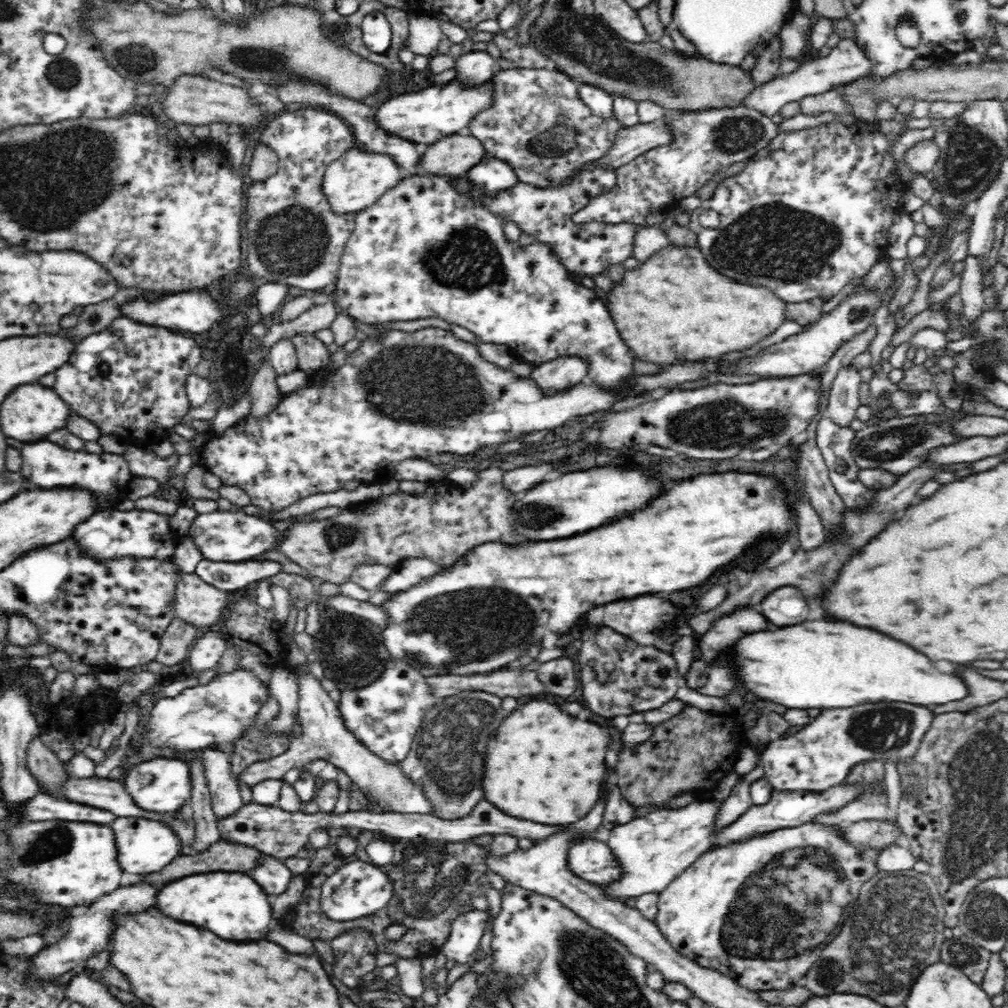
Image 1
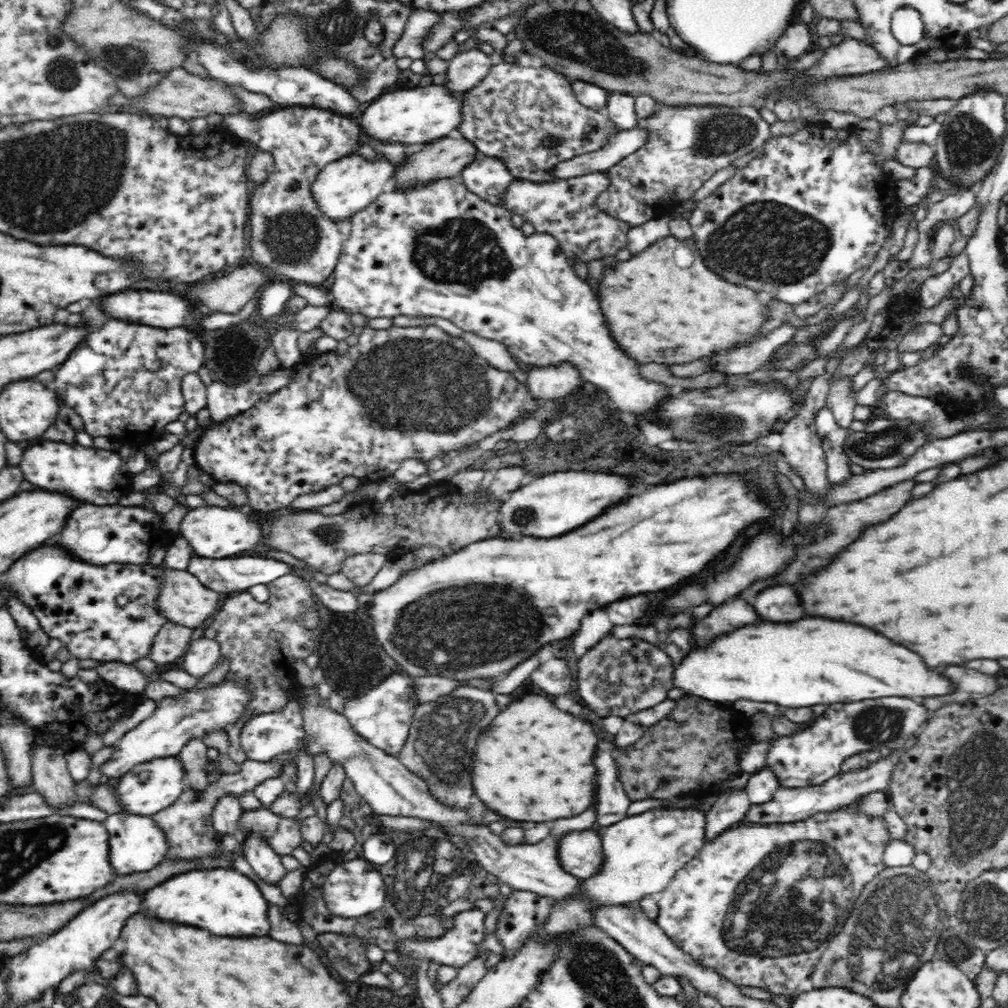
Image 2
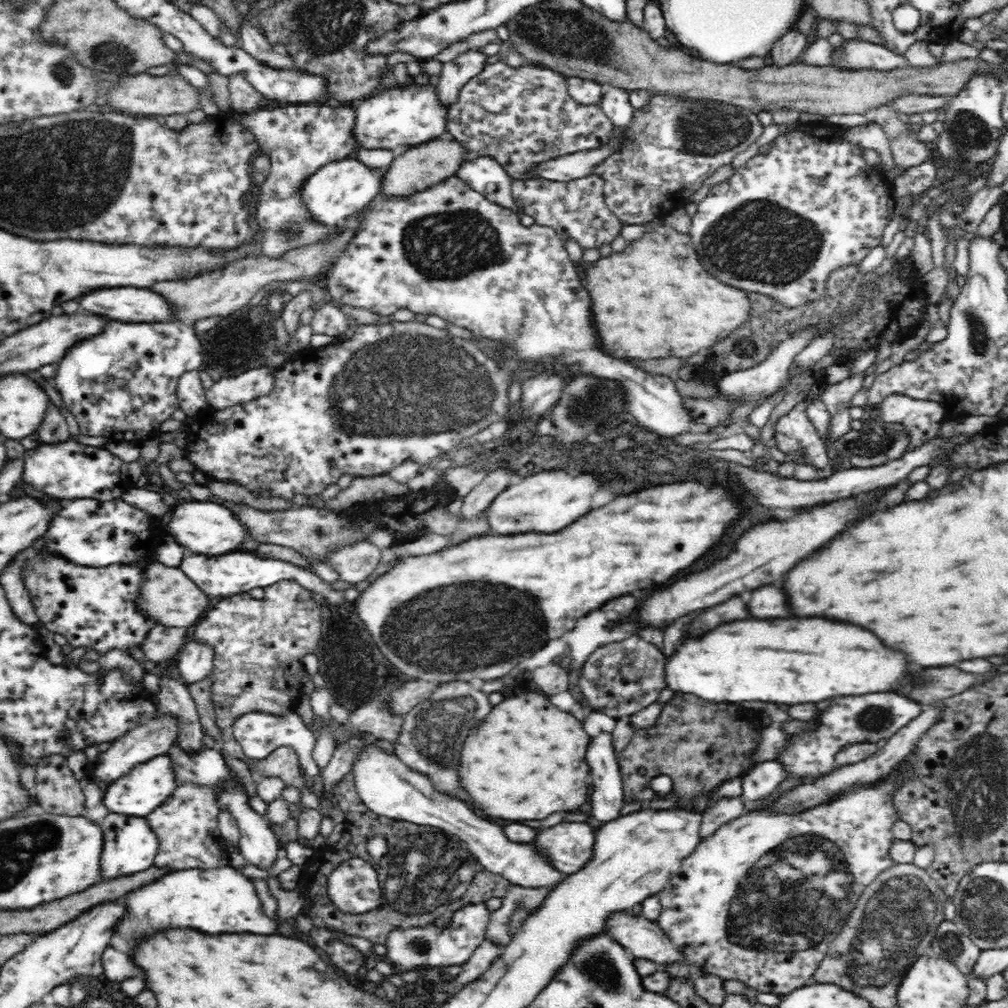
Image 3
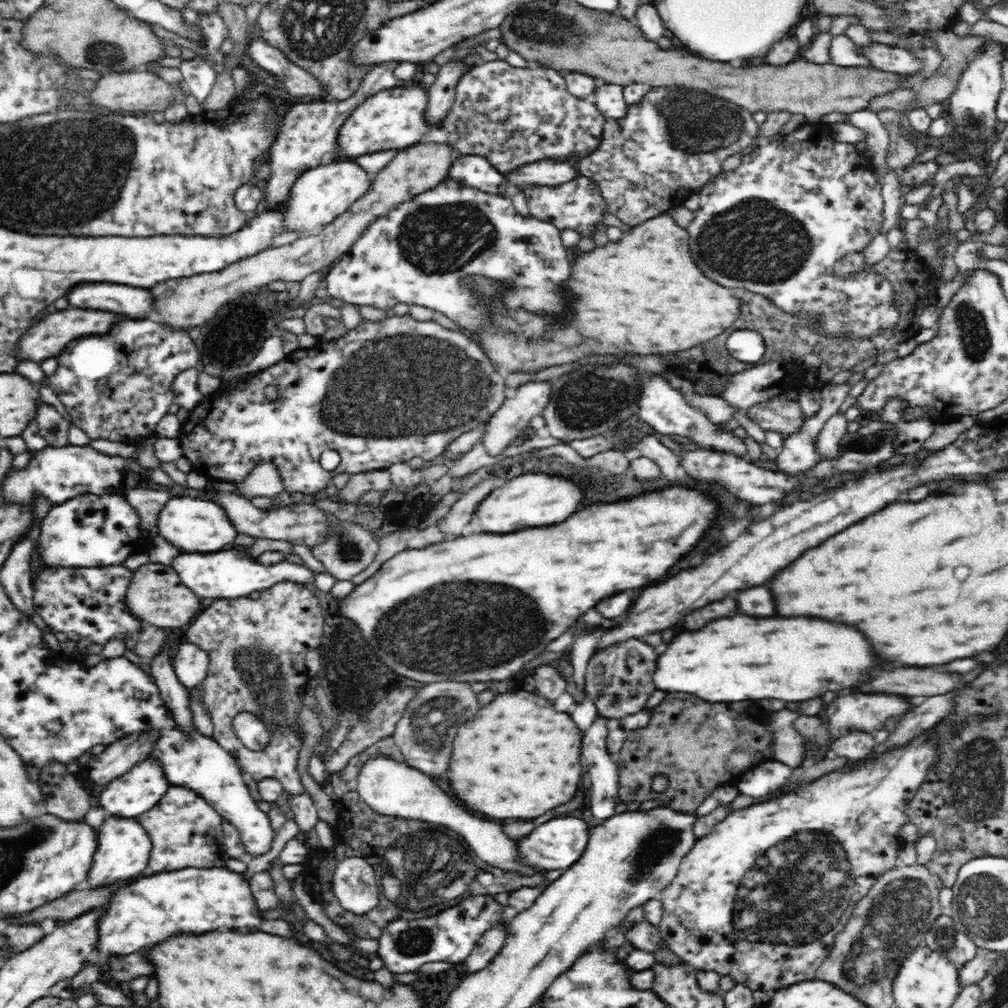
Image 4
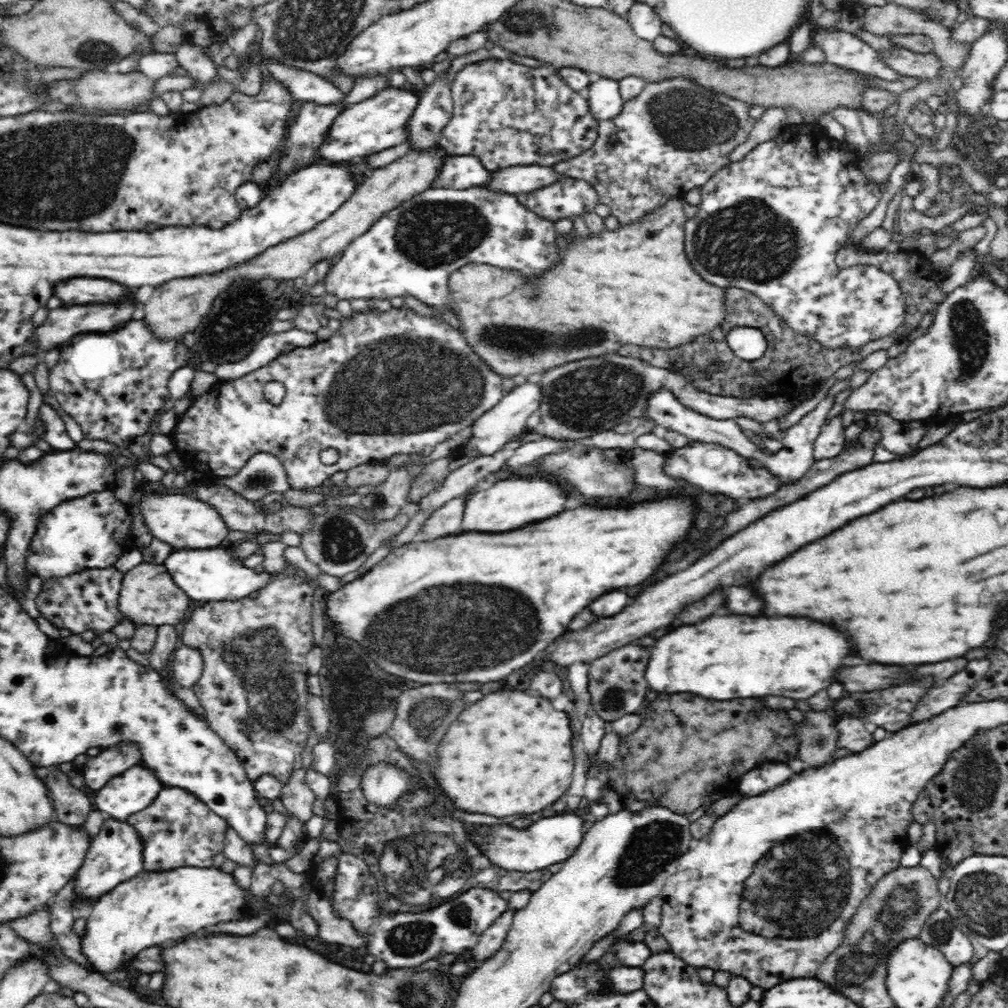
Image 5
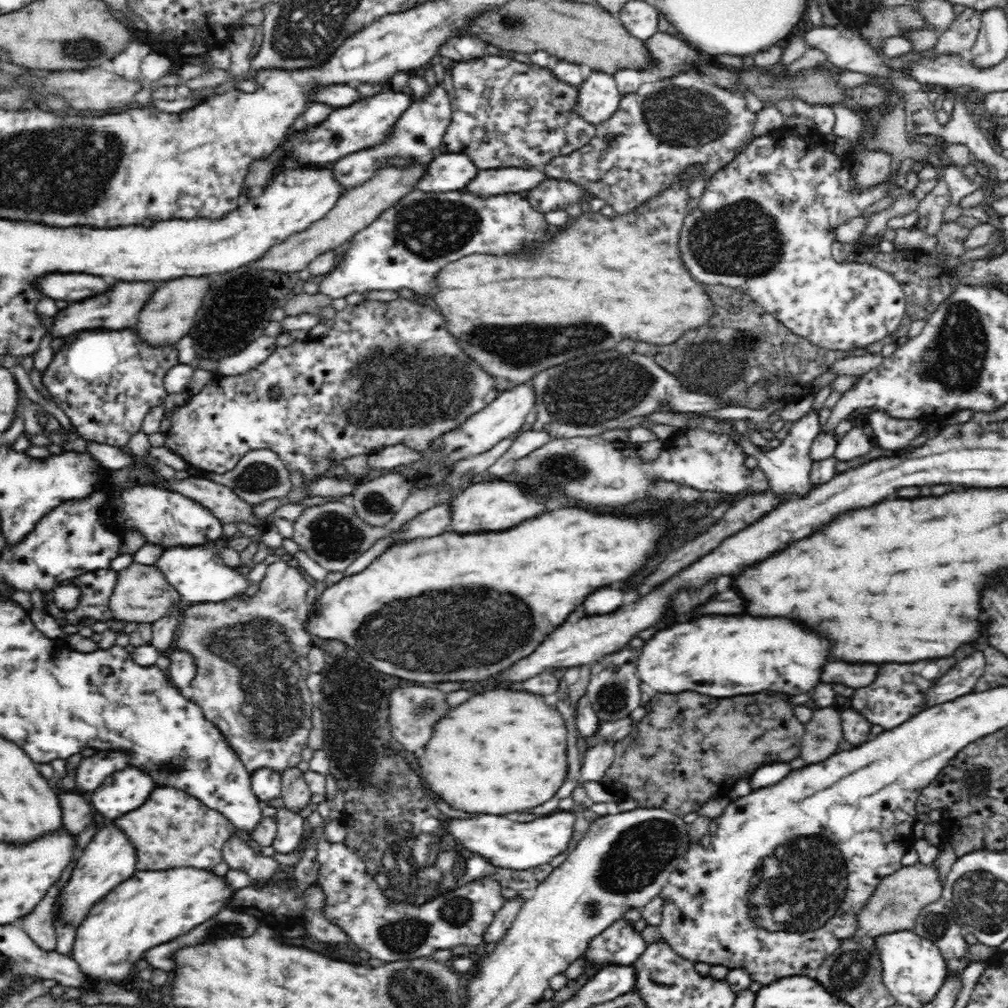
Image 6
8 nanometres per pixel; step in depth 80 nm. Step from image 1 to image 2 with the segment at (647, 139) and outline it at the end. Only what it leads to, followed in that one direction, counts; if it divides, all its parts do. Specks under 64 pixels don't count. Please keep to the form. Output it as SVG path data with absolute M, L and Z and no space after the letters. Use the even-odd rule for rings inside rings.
M636 126L629 130L619 130L616 135L611 136L610 142L604 148L558 163L553 168L553 174L558 179L566 179L590 172L606 172L607 169L618 164L623 157L630 156L646 143L646 128Z

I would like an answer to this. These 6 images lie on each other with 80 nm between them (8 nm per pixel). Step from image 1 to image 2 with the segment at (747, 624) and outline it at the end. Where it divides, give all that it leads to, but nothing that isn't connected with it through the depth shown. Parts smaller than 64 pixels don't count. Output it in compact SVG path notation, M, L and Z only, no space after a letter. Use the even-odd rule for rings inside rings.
M744 600L726 602L700 620L700 624L692 630L692 638L696 644L710 644L714 636L722 636L722 632L730 632L730 628L742 628L742 624L756 624L756 620L758 614Z

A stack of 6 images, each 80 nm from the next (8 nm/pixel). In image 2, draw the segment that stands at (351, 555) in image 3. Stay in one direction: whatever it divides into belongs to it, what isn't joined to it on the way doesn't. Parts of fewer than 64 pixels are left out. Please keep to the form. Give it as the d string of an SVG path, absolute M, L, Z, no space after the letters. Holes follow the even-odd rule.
M360 554L346 558L342 564L342 573L357 584L359 587L366 587L372 582L379 571L387 564L388 559L378 554Z

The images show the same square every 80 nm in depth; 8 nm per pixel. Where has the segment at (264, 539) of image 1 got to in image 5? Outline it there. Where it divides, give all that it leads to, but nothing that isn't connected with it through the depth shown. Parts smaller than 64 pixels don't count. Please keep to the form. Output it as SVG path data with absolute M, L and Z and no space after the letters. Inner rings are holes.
M185 493L168 496L152 494L142 502L142 514L152 535L175 550L210 550L227 545L230 528L218 511L202 500L188 498Z

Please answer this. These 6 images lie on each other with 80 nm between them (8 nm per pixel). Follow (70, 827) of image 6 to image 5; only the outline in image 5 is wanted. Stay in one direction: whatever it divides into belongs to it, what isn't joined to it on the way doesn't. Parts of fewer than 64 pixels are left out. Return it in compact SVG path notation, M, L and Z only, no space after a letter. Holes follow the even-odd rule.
M62 776L62 780L48 780L46 784L50 784L49 792L54 792L53 806L58 810L58 822L82 826L95 808L90 798L82 790L74 788L68 776Z

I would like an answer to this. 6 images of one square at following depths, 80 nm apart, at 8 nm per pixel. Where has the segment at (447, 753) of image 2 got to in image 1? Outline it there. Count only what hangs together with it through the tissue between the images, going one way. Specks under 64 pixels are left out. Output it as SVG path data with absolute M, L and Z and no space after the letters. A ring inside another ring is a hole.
M462 691L449 696L423 716L423 723L410 744L411 751L400 767L430 800L432 816L442 820L462 820L472 814L480 800L484 800L482 780L488 740L496 734L496 728L506 716L508 712L504 712L502 700L482 691Z

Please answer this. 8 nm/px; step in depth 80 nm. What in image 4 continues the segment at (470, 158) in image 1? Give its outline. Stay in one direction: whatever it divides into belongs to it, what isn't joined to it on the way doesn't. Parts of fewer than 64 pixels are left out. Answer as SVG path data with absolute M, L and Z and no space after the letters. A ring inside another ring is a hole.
M416 143L410 148L400 150L373 178L371 189L317 234L298 237L295 241L281 247L270 247L248 259L229 264L218 272L172 279L149 288L155 304L156 319L164 326L188 331L190 328L200 326L206 320L210 320L210 316L218 314L218 310L224 304L228 304L236 298L242 298L250 292L256 292L258 288L274 282L274 280L300 282L311 274L322 271L326 266L331 266L336 258L347 253L354 241L358 240L362 232L378 216L384 216L392 208L406 203L414 196L427 192L444 182L451 164L460 157L462 155L448 143Z

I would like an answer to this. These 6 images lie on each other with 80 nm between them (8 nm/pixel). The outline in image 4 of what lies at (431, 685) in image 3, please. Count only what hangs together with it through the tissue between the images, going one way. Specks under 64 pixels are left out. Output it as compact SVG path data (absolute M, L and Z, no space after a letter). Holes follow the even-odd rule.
M404 686L404 688L392 690L386 698L382 698L382 702L378 702L376 708L370 710L367 714L367 718L369 719L365 723L355 723L347 734L346 740L340 745L340 748L334 750L334 754L331 754L328 760L322 762L322 764L325 765L326 774L331 775L332 773L340 772L349 763L349 760L352 760L352 757L363 753L381 738L392 736L394 734L396 723L402 718L408 703L419 693L419 690L420 688Z

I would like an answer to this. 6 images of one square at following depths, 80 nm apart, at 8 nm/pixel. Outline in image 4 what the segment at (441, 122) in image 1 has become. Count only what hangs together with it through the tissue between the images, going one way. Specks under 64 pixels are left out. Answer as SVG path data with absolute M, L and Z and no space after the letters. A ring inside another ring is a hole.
M397 88L392 90L386 89L375 93L373 96L366 98L358 108L351 112L351 116L343 122L342 128L339 129L339 137L336 140L336 154L340 159L352 160L362 154L370 154L370 152L378 152L380 150L403 150L406 146L412 146L420 143L420 139L431 131L441 128L441 123L430 123L428 121L428 89L426 88Z

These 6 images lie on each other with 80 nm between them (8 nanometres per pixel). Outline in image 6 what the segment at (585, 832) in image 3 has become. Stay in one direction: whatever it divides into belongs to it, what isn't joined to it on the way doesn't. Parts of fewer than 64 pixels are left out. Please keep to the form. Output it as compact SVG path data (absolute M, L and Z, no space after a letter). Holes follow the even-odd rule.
M555 811L551 815L544 815L532 821L518 822L513 821L508 816L490 816L490 814L480 814L472 820L458 820L450 818L447 829L458 843L465 846L465 851L470 850L476 855L483 856L494 866L506 869L526 870L543 864L548 864L552 858L562 854L570 844L575 832L576 816L573 812Z

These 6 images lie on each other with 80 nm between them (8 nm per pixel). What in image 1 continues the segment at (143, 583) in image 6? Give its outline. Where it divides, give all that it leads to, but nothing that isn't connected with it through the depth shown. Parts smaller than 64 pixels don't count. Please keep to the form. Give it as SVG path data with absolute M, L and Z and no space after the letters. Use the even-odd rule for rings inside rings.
M184 573L174 593L175 616L195 627L210 626L228 610L233 595L204 582L195 573Z

